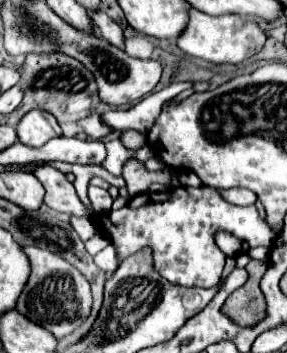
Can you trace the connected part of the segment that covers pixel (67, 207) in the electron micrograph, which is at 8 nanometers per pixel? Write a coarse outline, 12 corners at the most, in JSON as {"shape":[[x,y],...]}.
{"shape":[[39,166],[45,204],[71,216],[91,216],[61,170]]}

